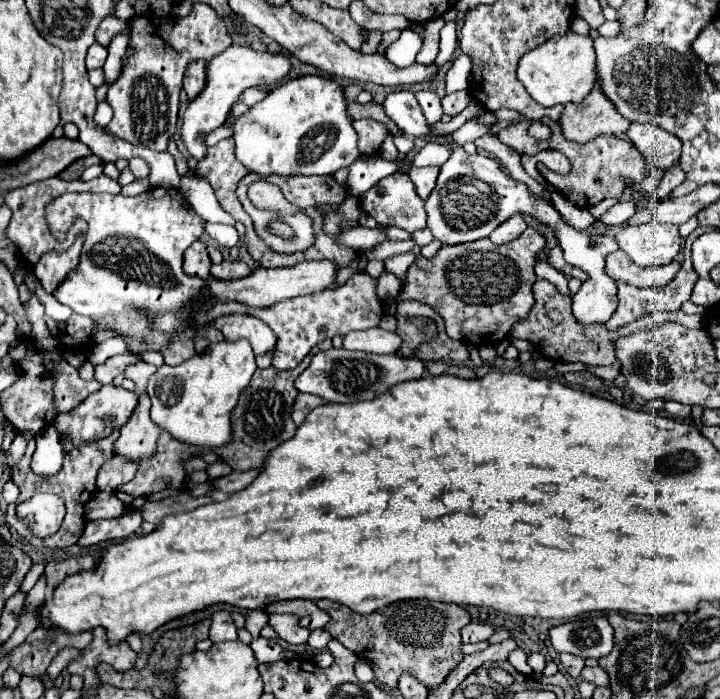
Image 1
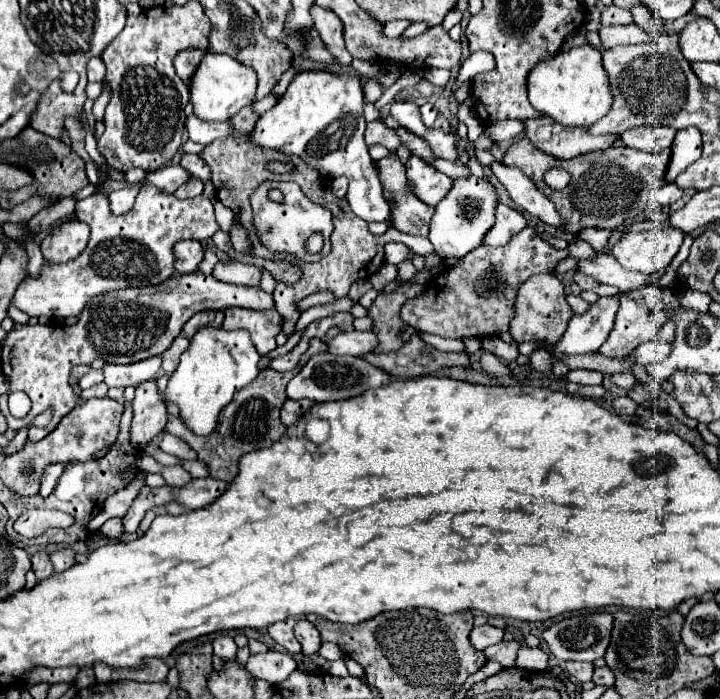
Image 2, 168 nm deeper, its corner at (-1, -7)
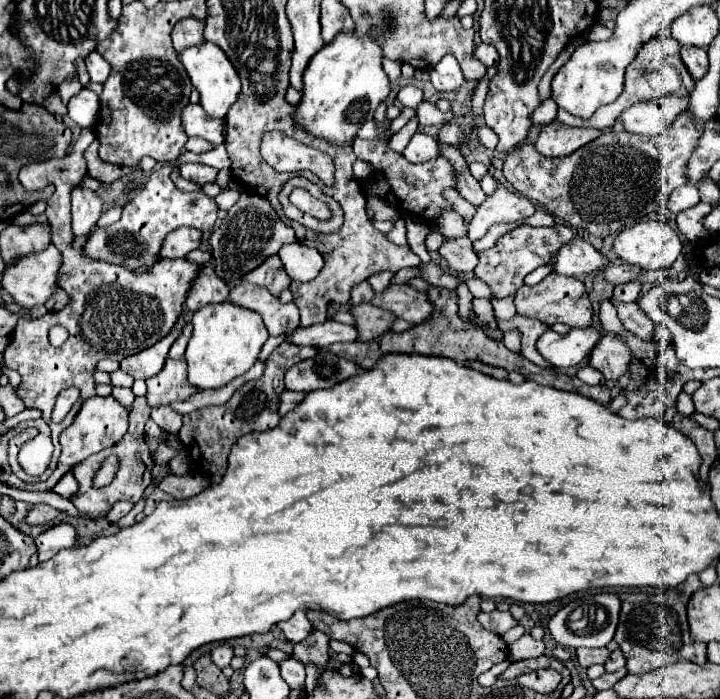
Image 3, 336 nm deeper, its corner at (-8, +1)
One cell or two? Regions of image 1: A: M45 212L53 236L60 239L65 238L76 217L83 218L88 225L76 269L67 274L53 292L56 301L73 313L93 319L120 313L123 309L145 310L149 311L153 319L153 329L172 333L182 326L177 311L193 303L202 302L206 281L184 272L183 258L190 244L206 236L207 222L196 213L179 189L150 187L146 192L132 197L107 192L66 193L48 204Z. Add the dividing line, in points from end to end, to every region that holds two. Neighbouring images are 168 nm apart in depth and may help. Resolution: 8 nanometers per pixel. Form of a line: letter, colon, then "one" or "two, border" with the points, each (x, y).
A: one

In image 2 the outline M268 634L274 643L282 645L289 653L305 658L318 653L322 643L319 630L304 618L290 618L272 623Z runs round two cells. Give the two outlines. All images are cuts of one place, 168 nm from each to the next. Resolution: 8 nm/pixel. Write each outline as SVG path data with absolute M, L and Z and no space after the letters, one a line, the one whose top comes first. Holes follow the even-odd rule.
M306 617L298 618L297 624L294 627L294 635L299 644L301 644L301 657L306 655L305 658L308 658L318 653L322 639L319 630Z
M290 618L285 619L285 621L272 623L268 628L268 634L274 643L282 645L289 653L299 656L301 655L302 648L294 635L294 627L297 621L298 618Z

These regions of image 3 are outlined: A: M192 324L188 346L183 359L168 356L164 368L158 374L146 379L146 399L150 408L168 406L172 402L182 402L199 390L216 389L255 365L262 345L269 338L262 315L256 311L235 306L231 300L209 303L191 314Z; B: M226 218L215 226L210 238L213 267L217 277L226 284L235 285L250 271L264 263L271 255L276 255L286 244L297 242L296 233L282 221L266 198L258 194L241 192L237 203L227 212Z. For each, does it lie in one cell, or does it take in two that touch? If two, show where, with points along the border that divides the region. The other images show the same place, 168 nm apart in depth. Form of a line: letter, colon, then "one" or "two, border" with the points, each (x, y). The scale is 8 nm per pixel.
A: two, border (184, 357), (187, 379), (198, 390)
B: one

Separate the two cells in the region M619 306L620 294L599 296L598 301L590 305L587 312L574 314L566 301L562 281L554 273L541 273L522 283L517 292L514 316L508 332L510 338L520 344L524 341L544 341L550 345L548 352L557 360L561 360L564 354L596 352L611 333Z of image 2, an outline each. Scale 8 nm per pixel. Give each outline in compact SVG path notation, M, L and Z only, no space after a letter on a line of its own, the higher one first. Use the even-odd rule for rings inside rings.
M554 273L533 275L523 282L517 292L514 303L514 316L509 334L512 340L519 342L540 341L554 346L562 339L574 312L566 301L566 290L562 281Z
M620 294L599 296L598 301L590 305L587 312L573 314L562 339L550 346L548 352L557 360L561 360L564 354L598 351L614 327L619 306Z

